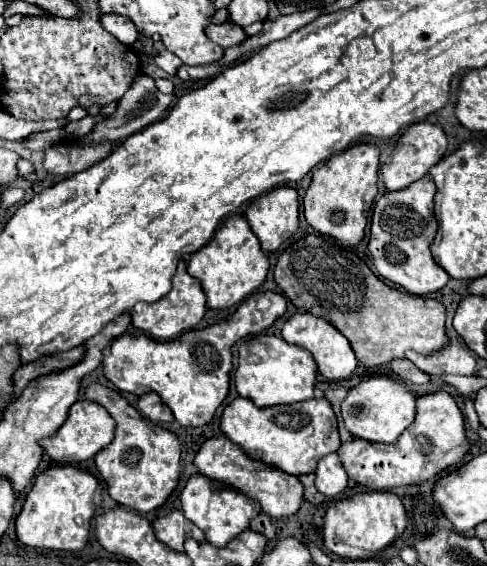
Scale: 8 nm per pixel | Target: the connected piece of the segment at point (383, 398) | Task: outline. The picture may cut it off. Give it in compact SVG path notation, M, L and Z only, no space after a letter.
M371 377L361 381L349 391L341 403L341 415L347 431L353 437L371 441L371 443L395 443L399 435L413 423L415 417L415 397L405 389L403 383L387 377Z

